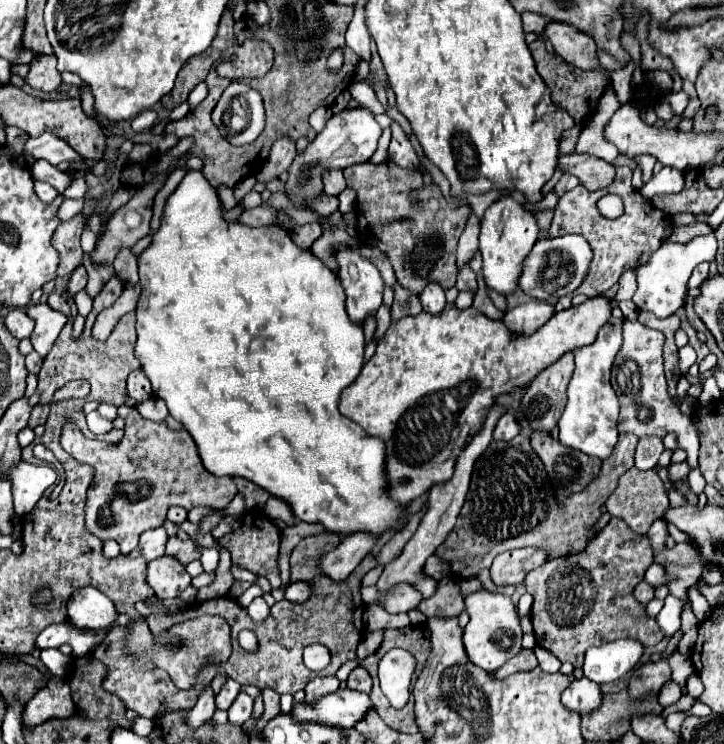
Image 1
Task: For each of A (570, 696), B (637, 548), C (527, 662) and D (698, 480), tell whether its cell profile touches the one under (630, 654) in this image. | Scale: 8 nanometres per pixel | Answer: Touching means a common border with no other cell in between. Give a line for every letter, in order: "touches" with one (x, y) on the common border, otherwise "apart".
A: touches (591, 680)
B: touches (611, 641)
C: apart
D: apart

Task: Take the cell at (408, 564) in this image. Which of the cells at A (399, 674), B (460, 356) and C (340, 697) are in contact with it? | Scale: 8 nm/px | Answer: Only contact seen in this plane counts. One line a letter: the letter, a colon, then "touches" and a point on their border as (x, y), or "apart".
A: apart
B: touches (463, 450)
C: apart

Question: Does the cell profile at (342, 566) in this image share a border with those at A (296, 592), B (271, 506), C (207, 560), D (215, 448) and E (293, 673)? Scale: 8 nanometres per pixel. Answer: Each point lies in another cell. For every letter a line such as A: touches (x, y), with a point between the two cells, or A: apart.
A: apart
B: apart
C: apart
D: touches (362, 531)
E: touches (329, 577)

